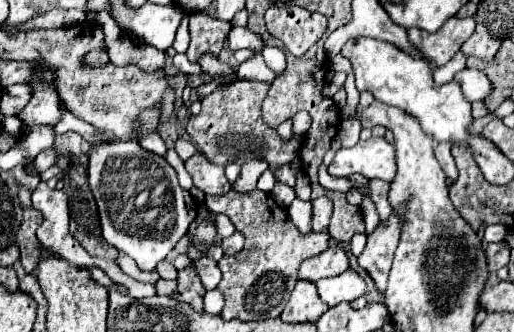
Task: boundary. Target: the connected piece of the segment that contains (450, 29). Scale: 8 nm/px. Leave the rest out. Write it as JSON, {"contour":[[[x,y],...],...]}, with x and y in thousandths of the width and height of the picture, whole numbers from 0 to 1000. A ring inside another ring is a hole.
{"contour":[[[877,51],[850,99],[831,99],[823,87],[796,87],[796,117],[815,154],[846,196],[858,202],[881,178],[881,166],[897,148],[905,117],[912,117],[924,93],[924,57],[909,51]]]}

